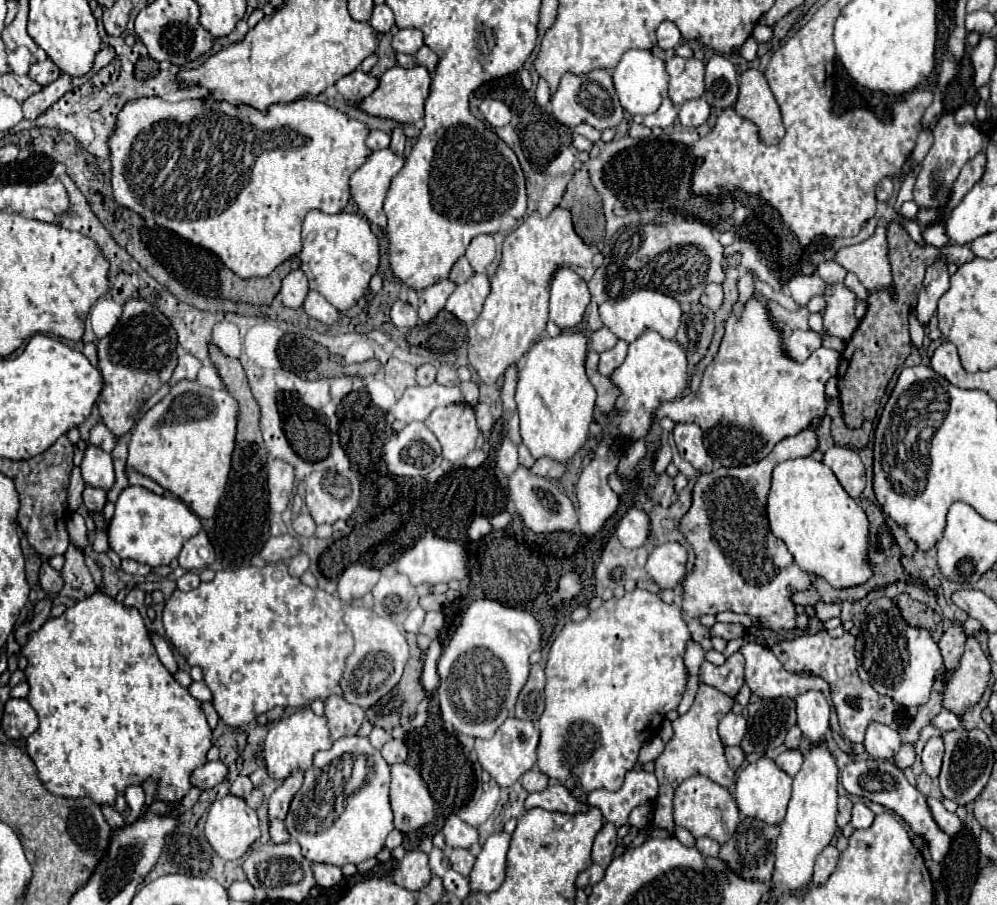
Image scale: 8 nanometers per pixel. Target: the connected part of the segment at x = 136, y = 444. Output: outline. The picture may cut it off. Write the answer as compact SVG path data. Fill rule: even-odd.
M181 380L169 390L169 394L161 402L157 402L139 420L131 436L131 442L129 442L127 466L153 478L165 490L169 490L179 500L183 500L199 518L213 518L219 506L219 500L225 492L229 472L231 472L231 456L235 450L237 420L239 420L239 406L235 404L229 392L215 392L209 388L201 388L195 382Z

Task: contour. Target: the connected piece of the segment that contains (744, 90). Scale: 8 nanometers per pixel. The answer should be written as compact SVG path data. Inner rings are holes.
M749 68L741 74L739 82L741 86L739 98L735 102L735 112L757 126L763 144L777 144L785 136L785 126L763 72Z

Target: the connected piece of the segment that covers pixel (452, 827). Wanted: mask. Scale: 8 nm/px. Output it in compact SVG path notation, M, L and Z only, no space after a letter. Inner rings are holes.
M455 814L445 820L441 832L445 836L445 844L451 848L469 848L477 844L477 830L465 824L463 820L459 820Z

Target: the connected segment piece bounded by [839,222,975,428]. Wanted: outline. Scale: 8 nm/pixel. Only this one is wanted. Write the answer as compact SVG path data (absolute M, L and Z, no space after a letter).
M899 222L889 224L887 244L889 244L889 264L891 264L893 282L889 288L867 290L865 318L861 320L855 336L847 342L839 362L839 374L841 374L839 400L847 428L861 428L863 420L875 420L889 380L911 354L909 308L917 306L917 292L923 282L923 272L939 258L945 258L948 263L957 266L975 258L968 245L949 245L942 249L921 246L911 240L911 236L903 230Z

